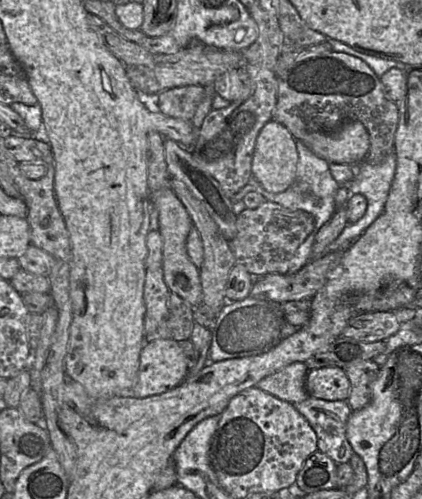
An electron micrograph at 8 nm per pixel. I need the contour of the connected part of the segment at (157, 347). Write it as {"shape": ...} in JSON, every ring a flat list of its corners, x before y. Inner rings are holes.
{"shape":[[156,339,146,342,140,354,133,396,146,398,163,394,188,378,187,359,179,342]]}

